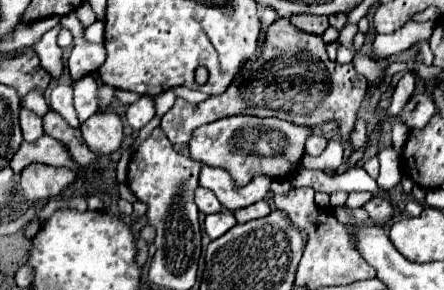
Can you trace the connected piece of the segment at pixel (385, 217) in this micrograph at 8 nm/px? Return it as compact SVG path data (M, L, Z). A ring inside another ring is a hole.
M376 196L376 198L372 198L370 202L366 202L364 204L364 210L368 212L368 216L378 224L378 226L382 226L382 224L388 224L390 220L392 220L392 204L386 200L386 198L380 198L380 196Z

